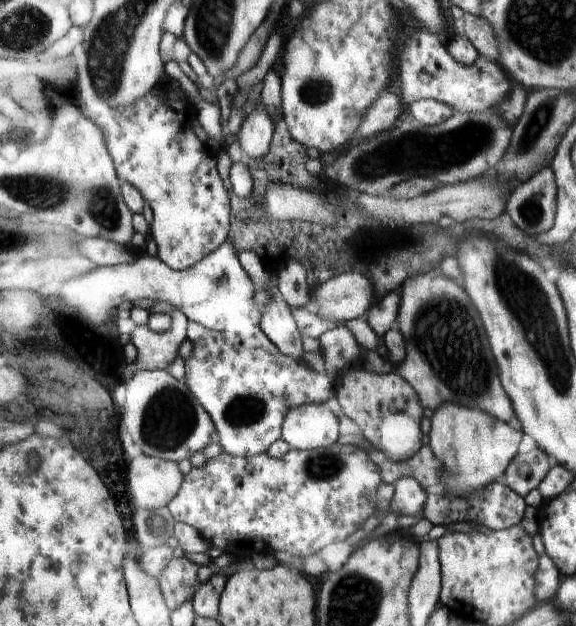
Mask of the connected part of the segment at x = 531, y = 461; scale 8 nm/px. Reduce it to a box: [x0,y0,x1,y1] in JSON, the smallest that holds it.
[502,438,551,497]

